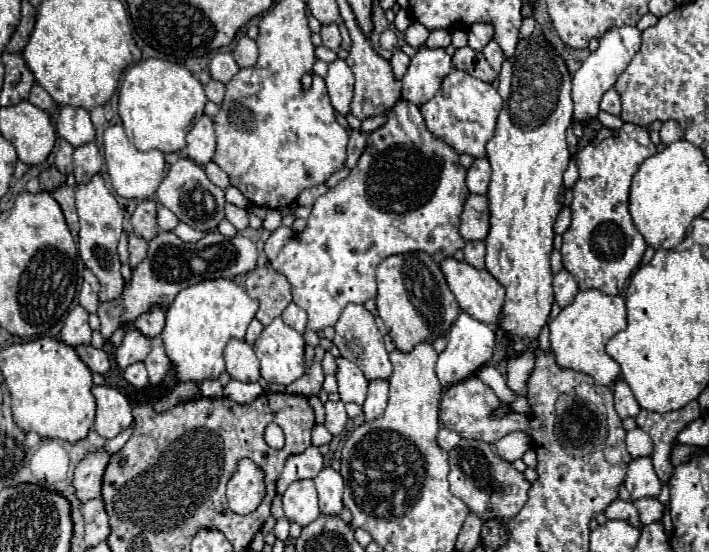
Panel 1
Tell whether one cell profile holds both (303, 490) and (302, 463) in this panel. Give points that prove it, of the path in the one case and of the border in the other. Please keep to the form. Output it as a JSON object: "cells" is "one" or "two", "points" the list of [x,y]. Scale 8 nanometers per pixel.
{"cells":"two","points":[[285,516],[283,508],[283,496],[286,492],[286,489],[294,481],[299,481],[307,478],[312,478],[314,480]]}

